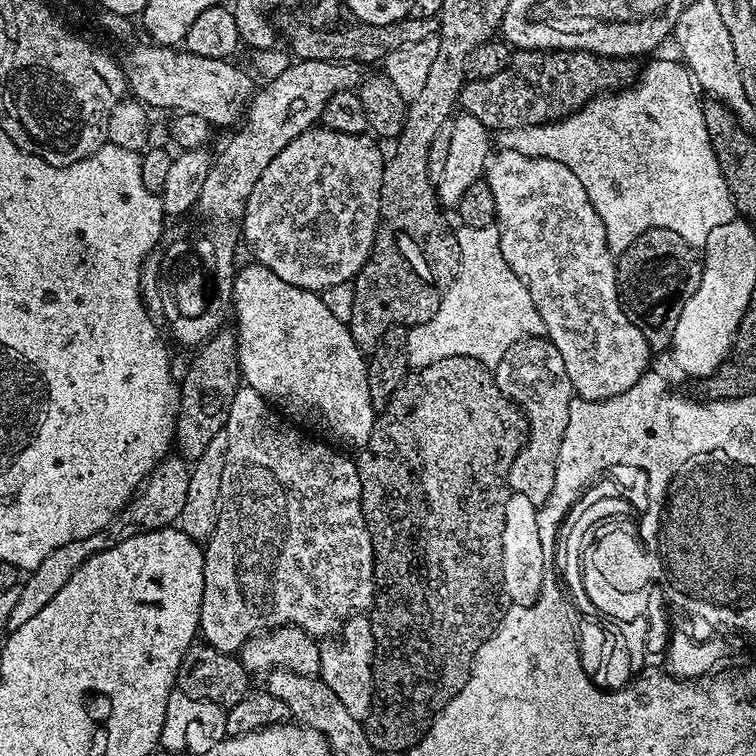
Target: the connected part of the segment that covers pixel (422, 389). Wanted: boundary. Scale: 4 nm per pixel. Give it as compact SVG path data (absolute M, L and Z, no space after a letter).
M455 356L454 358L442 358L438 362L434 362L425 368L417 368L402 382L402 386L398 386L398 390L388 399L387 404L379 409L376 421L372 427L372 433L368 439L368 443L359 449L358 463L356 469L360 475L360 485L362 486L362 494L360 501L362 502L362 510L364 517L368 523L368 532L372 535L372 549L374 550L374 558L376 559L376 598L374 607L370 612L372 621L372 633L374 634L374 642L376 649L374 650L374 658L372 659L372 705L370 706L370 714L363 720L363 726L366 730L366 738L370 738L370 746L375 748L379 745L380 748L402 748L405 744L411 743L420 735L428 720L431 719L432 712L440 708L444 704L444 700L451 696L454 692L462 690L462 686L466 686L464 674L469 656L472 656L472 651L475 651L476 644L464 644L464 592L468 592L468 588L464 588L464 580L472 580L472 596L468 596L468 600L496 600L496 612L501 611L502 597L498 594L498 586L500 585L500 561L502 560L502 530L504 529L504 519L506 518L506 502L510 495L508 486L508 475L510 474L510 466L514 466L514 462L518 458L518 454L524 449L524 441L528 434L528 422L524 418L524 413L512 403L511 400L500 393L496 385L496 377L490 369L478 362L474 358L466 358L465 356Z

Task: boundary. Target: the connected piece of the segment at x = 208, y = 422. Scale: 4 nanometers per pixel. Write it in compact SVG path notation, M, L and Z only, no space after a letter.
M232 330L215 332L208 341L200 345L192 360L192 369L178 384L178 407L174 429L174 448L183 460L195 462L202 458L206 446L214 434L224 431L224 423L230 414L230 402L242 386L240 363L236 353L236 333Z

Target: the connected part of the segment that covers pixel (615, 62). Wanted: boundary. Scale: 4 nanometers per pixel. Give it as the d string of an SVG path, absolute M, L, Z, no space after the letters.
M522 48L513 51L506 70L498 70L490 78L468 80L460 91L458 104L496 134L551 124L577 112L595 96L627 85L631 81L628 79L637 75L632 64L635 63L628 58L595 56L593 52L532 52Z

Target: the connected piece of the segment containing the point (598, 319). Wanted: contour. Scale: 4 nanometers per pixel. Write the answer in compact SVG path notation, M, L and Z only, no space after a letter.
M500 150L488 161L486 179L490 190L494 190L502 256L514 274L518 274L526 290L530 290L547 339L558 346L558 354L562 354L562 362L566 362L573 393L583 400L609 400L630 390L630 386L649 371L648 363L654 349L642 330L630 322L620 304L620 291L616 285L617 257L608 248L606 226L590 200L586 186L578 180L578 174L574 174L570 166L545 156Z

